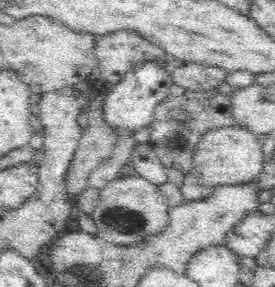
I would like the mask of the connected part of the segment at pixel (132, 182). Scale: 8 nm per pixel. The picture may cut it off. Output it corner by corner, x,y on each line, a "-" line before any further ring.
138,175
118,176
100,189
100,202
91,212
95,224
94,234
105,241
130,246
146,238
148,234
158,234
168,224
167,199
158,186

